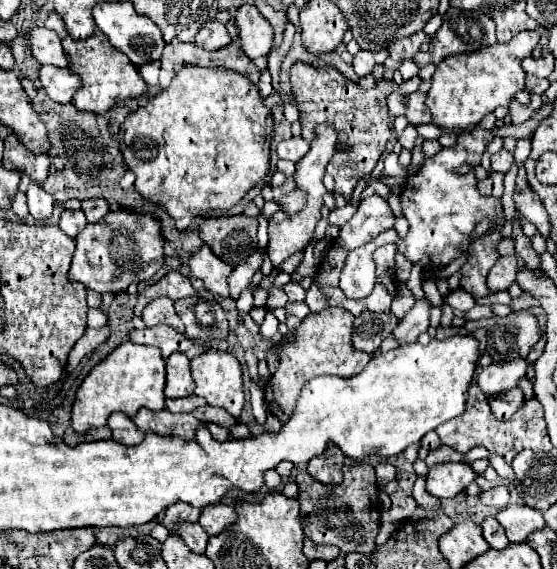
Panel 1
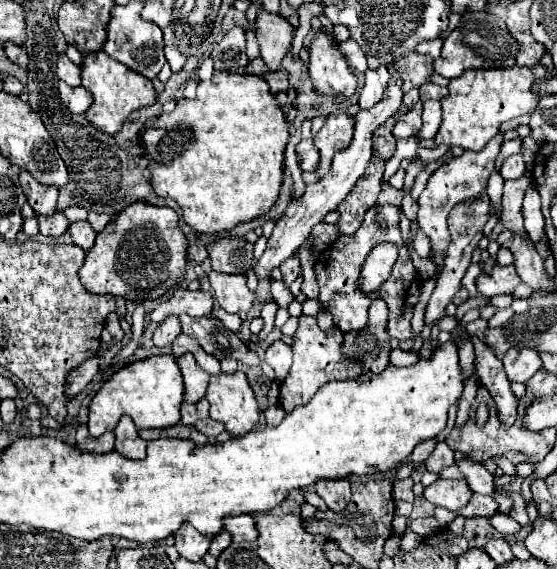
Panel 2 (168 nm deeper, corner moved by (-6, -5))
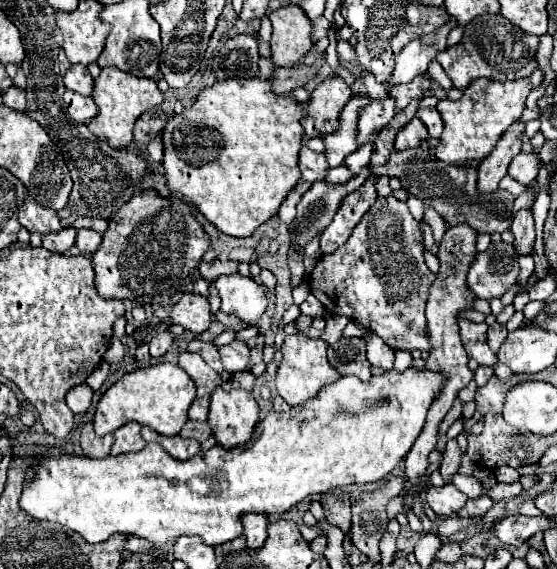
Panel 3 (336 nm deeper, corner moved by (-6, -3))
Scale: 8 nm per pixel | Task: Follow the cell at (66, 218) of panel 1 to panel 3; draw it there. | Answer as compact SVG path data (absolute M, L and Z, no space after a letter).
M78 229L78 235L76 235L76 247L80 251L86 251L86 255L92 255L98 245L102 241L102 235L92 231L92 229Z

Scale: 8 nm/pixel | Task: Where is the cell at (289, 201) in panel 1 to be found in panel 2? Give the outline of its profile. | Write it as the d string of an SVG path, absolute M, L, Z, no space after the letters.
M394 63L388 65L388 71L392 71L392 79L390 79L390 85L388 85L382 101L376 107L372 107L368 111L358 111L354 115L356 117L356 129L354 129L352 145L346 147L346 149L342 149L342 151L338 151L334 155L332 169L328 171L328 175L324 175L318 183L308 185L302 199L290 201L284 217L274 225L272 237L268 239L268 247L266 247L264 255L260 257L260 261L254 267L254 273L258 277L270 277L270 269L272 267L278 267L282 261L286 261L288 257L292 257L302 247L302 243L308 239L310 229L314 225L318 225L330 211L334 211L338 207L338 203L344 201L346 195L352 191L352 187L356 185L356 181L360 179L360 175L364 175L364 169L368 167L368 161L372 157L372 135L374 135L374 131L380 125L384 125L400 109L400 105L402 105L402 95L404 95L402 93L402 77L398 75Z

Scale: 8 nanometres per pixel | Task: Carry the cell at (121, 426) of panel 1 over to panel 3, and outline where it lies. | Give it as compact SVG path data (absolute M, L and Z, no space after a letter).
M128 421L120 429L116 429L114 437L116 437L116 441L112 445L112 455L142 451L146 447L146 441L140 435L140 425L136 421Z

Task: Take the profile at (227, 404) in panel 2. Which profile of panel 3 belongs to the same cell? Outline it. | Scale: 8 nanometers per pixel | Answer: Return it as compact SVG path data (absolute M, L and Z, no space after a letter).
M216 387L210 397L208 423L216 441L226 447L244 445L252 437L252 429L258 421L258 403L250 391L232 389L224 391Z

